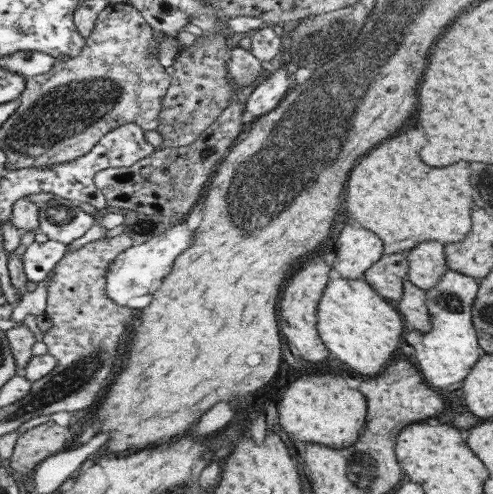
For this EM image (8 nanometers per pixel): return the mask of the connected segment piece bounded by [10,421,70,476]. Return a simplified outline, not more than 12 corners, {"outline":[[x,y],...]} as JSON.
{"outline":[[48,421],[21,433],[10,457],[17,476],[66,450],[67,426]]}

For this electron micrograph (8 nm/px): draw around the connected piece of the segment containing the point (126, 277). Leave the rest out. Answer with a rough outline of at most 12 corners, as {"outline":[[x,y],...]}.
{"outline":[[186,221],[118,254],[106,295],[122,307],[156,291],[192,242]]}

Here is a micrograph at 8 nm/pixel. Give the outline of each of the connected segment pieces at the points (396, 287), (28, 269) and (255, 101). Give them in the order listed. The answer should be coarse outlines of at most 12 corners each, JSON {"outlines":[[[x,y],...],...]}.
{"outlines":[[[384,253],[362,278],[393,303],[401,299],[406,253]],[[34,241],[23,254],[24,274],[39,283],[64,257],[63,242]],[[288,69],[268,75],[247,98],[245,127],[288,94]]]}

